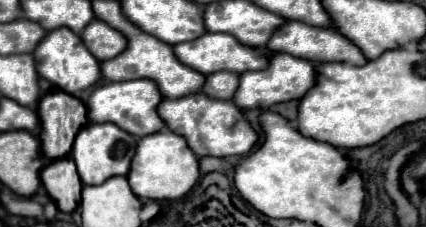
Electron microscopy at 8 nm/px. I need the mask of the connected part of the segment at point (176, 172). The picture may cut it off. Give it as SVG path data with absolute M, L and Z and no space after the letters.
M162 128L156 134L138 140L134 160L130 164L130 172L126 174L126 180L138 198L178 200L192 190L198 176L200 176L198 158L194 156L194 152L190 152L186 140L176 132Z

